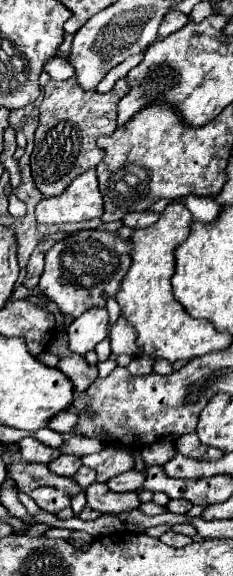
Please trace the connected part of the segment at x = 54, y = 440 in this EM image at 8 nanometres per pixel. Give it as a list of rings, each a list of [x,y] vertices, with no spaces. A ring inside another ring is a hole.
[[[42,428],[42,432],[38,432],[36,438],[38,438],[42,444],[50,446],[50,448],[60,448],[60,446],[66,442],[64,436],[60,436],[58,432],[54,432],[54,430],[50,430],[50,428]]]

